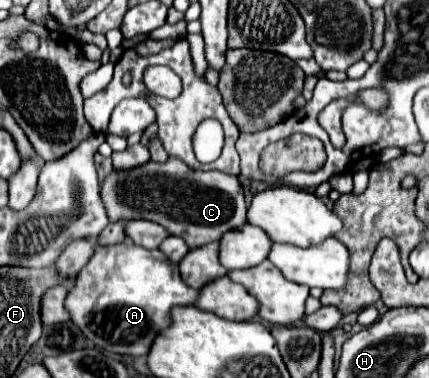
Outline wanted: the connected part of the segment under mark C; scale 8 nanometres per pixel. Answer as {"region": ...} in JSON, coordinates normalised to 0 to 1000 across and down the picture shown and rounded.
{"region":[[[394,418],[380,434],[343,429],[315,450],[259,455],[235,492],[235,524],[259,587],[343,577],[385,598],[394,619],[422,624],[445,656],[506,640],[529,608],[548,608],[576,587],[576,545],[552,466],[464,455],[417,418]]]}

